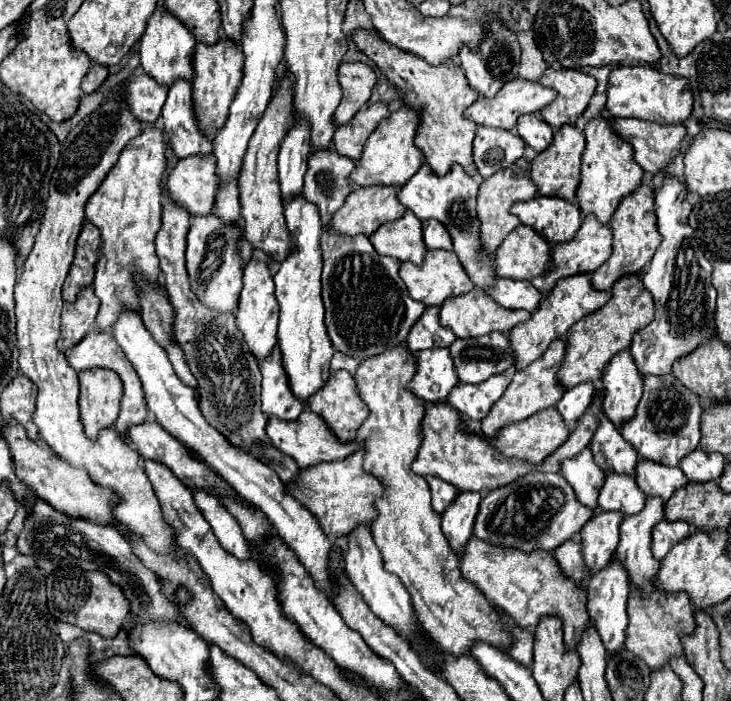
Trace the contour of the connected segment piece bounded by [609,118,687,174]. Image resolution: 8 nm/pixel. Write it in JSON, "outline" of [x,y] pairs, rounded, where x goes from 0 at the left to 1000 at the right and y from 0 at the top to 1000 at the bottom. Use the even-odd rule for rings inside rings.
{"outline":[[[833,168],[833,180],[850,200],[866,208],[871,234],[888,248],[902,245],[926,223],[940,188],[934,177],[899,177],[869,168]]]}

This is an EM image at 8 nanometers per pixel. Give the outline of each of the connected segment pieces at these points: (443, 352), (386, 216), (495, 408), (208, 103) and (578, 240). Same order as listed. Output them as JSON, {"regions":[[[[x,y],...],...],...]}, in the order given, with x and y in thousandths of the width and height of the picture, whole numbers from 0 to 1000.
{"regions":[[[[590,496],[565,502],[568,536],[557,548],[557,556],[581,573],[609,571],[617,553],[625,548],[622,525],[611,496]]],[[[505,265],[505,268],[483,271],[475,280],[472,291],[461,302],[456,302],[450,317],[453,331],[461,331],[466,337],[488,337],[488,334],[508,337],[521,320],[543,314],[554,302],[551,291],[546,291],[543,285],[543,271],[546,271],[543,265]]],[[[759,485],[759,491],[754,491],[754,496],[748,496],[748,502],[737,514],[726,516],[718,528],[707,528],[705,536],[702,536],[702,542],[699,542],[699,548],[688,559],[688,565],[672,579],[669,591],[658,599],[658,619],[663,625],[674,625],[688,608],[702,605],[702,602],[713,602],[713,599],[729,593],[732,588],[740,588],[746,582],[759,579],[767,571],[770,559],[773,559],[765,551],[762,536],[759,536],[762,528],[765,528],[765,522],[767,522],[767,516],[770,516],[770,508],[773,508],[770,488]]],[[[300,57],[291,66],[283,63],[269,63],[267,66],[267,80],[264,80],[264,157],[269,177],[283,197],[294,194],[305,180],[313,165],[313,148],[330,120],[332,111],[332,88],[335,80],[330,68],[319,57]]],[[[803,308],[784,342],[778,342],[776,348],[762,348],[756,354],[756,359],[754,359],[754,379],[746,385],[746,391],[740,391],[740,394],[726,399],[729,408],[743,422],[748,422],[756,414],[756,408],[762,405],[762,399],[767,399],[767,397],[787,394],[787,391],[808,391],[808,388],[814,388],[836,365],[836,340],[839,340],[839,334],[836,334],[833,322],[825,322],[825,320],[814,317],[811,308]]]]}

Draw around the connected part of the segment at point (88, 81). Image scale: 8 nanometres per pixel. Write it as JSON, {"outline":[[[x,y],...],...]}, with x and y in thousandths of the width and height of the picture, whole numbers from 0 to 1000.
{"outline":[[[127,91],[124,100],[119,103],[119,108],[114,111],[114,120],[111,120],[111,128],[116,134],[124,134],[124,131],[133,131],[138,126],[138,120],[146,114],[149,103],[144,94],[135,94],[135,91]]]}

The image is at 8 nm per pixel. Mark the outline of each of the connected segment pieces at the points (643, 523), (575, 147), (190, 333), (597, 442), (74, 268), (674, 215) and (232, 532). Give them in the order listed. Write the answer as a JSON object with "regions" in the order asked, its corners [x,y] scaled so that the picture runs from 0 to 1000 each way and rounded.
{"regions":[[[[899,708],[888,710],[882,725],[866,736],[858,736],[852,745],[850,745],[850,773],[844,779],[844,787],[841,793],[855,805],[858,816],[860,816],[860,830],[871,839],[880,842],[880,850],[885,845],[891,845],[891,833],[893,833],[893,825],[899,822],[902,816],[902,802],[891,793],[891,756],[896,748],[902,748],[907,742],[907,722],[910,716]]],[[[767,180],[759,185],[756,203],[748,214],[737,217],[732,228],[726,231],[726,260],[735,265],[735,274],[740,280],[759,280],[781,288],[787,282],[789,265],[792,265],[792,243],[795,243],[795,220],[800,211],[800,194],[787,180]]],[[[223,268],[223,320],[212,340],[212,359],[218,365],[218,382],[223,388],[223,411],[239,442],[237,454],[237,488],[250,499],[253,514],[269,539],[272,582],[280,599],[294,608],[313,633],[330,639],[352,656],[360,656],[360,636],[368,633],[363,619],[365,593],[357,585],[357,525],[352,511],[343,505],[332,485],[332,476],[321,465],[319,445],[297,445],[272,431],[269,419],[261,414],[256,382],[253,382],[253,340],[259,331],[259,302],[256,297],[237,288]]],[[[825,588],[819,591],[819,608],[811,619],[808,642],[822,670],[869,676],[871,662],[869,639],[850,622],[847,611],[841,611],[841,605],[836,605],[836,599]]],[[[116,317],[108,342],[105,342],[105,357],[103,357],[103,371],[97,377],[97,385],[92,391],[92,399],[86,405],[86,428],[89,431],[103,431],[105,419],[127,405],[130,394],[130,377],[138,368],[135,362],[138,354],[138,337],[130,320]]],[[[910,251],[907,265],[896,271],[896,308],[904,348],[880,391],[880,408],[896,428],[896,454],[871,471],[863,505],[877,534],[912,534],[929,508],[948,502],[962,485],[978,476],[978,411],[973,405],[973,377],[948,340],[940,311],[945,291],[937,262],[923,251]]],[[[264,702],[269,722],[275,725],[278,736],[289,748],[300,776],[330,799],[341,799],[341,776],[330,759],[327,745],[311,730],[311,725],[300,713],[289,713],[289,708],[275,708],[278,702]]]]}

